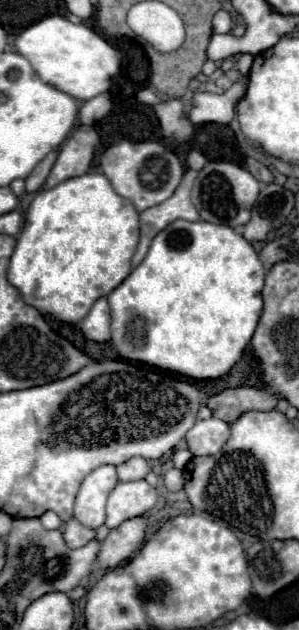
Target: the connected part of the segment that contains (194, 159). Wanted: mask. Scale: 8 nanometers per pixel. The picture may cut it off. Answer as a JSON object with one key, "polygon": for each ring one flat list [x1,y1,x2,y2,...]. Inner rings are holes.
{"polygon":[[190,150,188,152,188,156,186,156,186,164,188,164,188,168,192,168,192,170,200,170,204,164,206,164,206,158,202,156,202,152,200,150]]}

